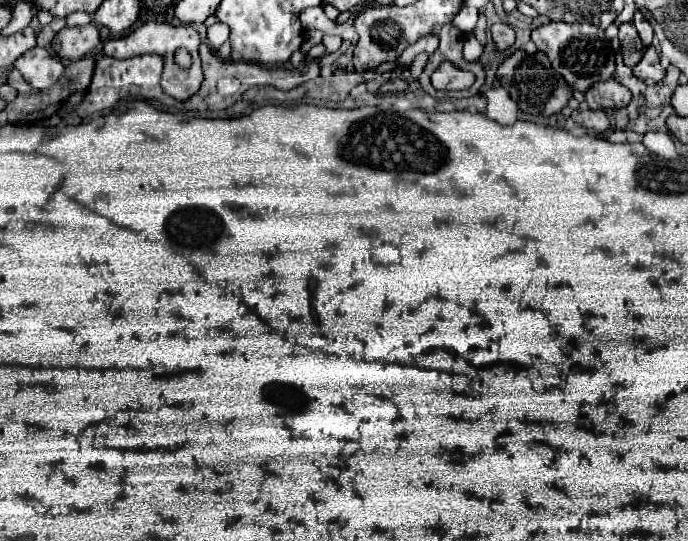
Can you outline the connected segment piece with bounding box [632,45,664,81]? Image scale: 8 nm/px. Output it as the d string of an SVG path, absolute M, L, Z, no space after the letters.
M650 45L646 51L644 51L644 57L640 59L640 63L636 65L636 67L632 67L632 71L634 71L634 75L638 77L638 79L654 79L654 81L660 81L662 77L664 77L664 69L662 69L662 65L660 65L660 61L658 61L658 53L656 53L656 49Z

